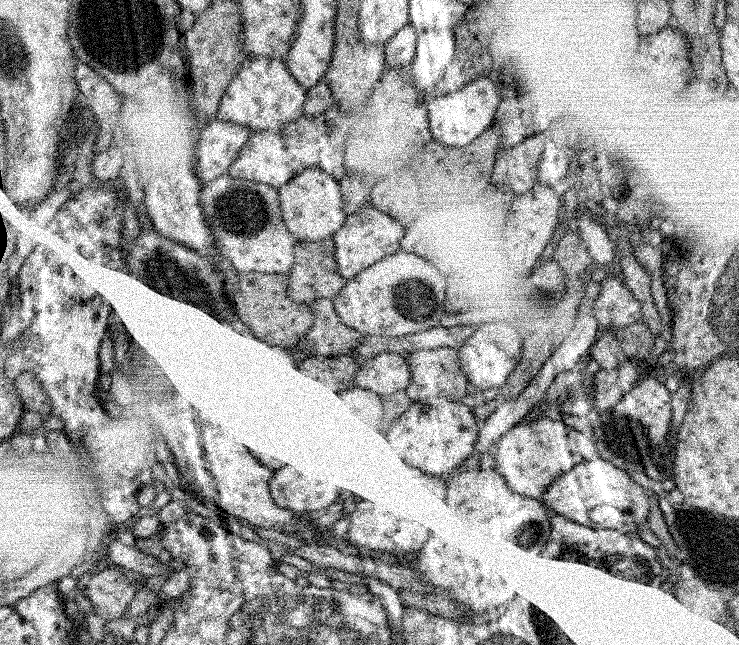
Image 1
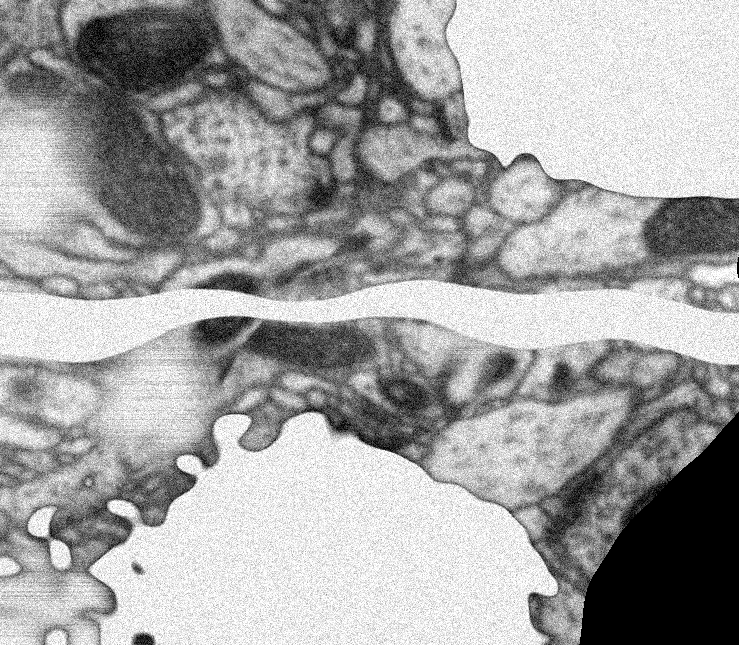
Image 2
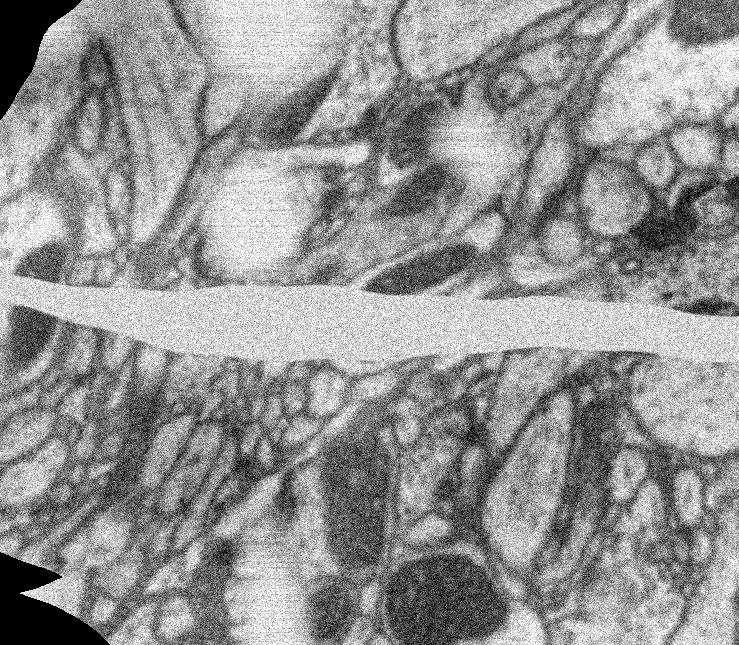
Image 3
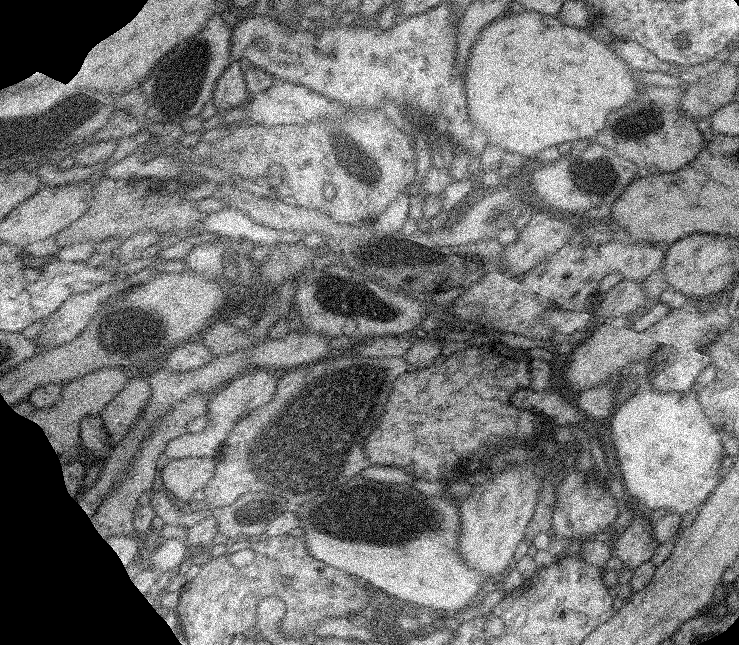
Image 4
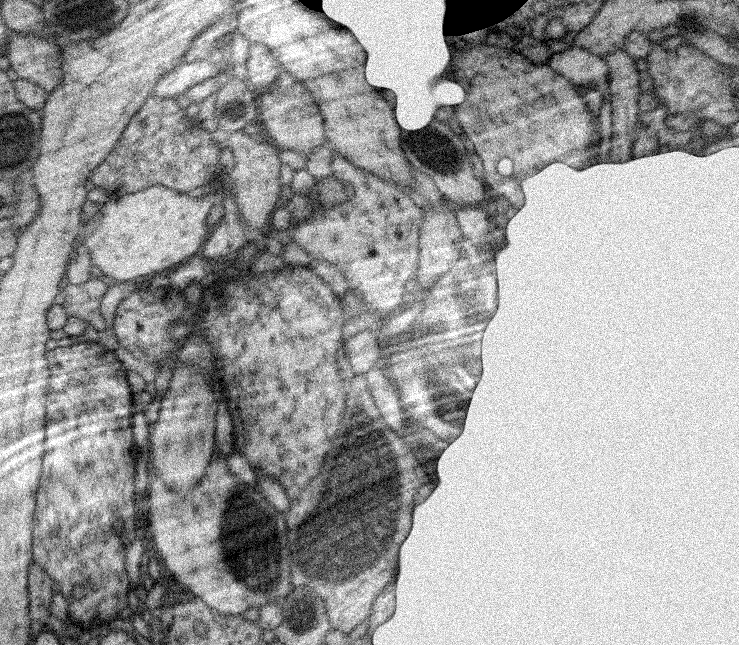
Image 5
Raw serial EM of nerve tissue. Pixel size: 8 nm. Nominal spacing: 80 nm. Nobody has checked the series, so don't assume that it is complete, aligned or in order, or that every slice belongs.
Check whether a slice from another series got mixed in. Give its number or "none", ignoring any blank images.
1

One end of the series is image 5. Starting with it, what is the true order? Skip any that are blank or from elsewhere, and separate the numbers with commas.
5, 4, 2, 3

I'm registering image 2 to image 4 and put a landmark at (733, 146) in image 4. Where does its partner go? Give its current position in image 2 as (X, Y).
(642, 271)

